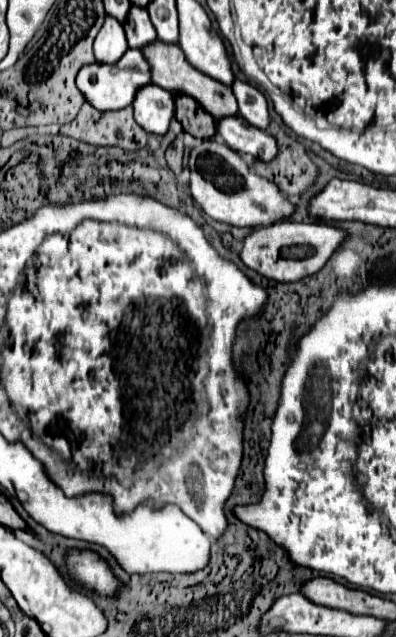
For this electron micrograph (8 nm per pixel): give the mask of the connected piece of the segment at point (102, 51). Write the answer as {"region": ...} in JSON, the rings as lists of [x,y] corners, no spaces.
{"region":[[[106,16],[102,30],[98,32],[94,40],[96,62],[98,64],[116,64],[120,56],[124,56],[126,50],[128,50],[128,44],[124,38],[124,28],[120,26],[120,22]]]}

